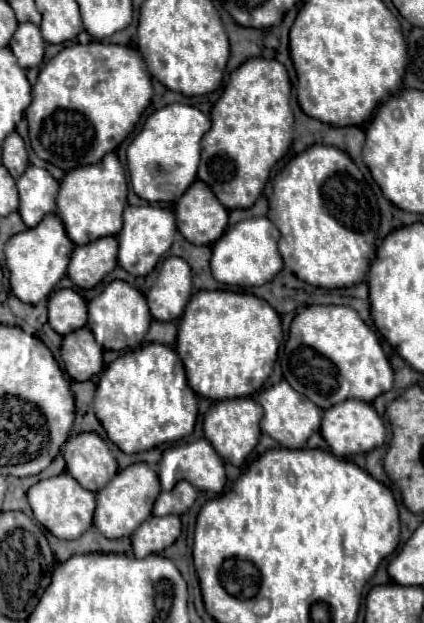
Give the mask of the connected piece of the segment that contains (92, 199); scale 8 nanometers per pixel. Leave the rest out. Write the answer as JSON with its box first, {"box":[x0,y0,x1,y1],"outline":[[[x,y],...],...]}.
{"box":[58,153,126,245],"outline":[[[116,153],[104,155],[100,163],[90,167],[78,167],[68,171],[66,177],[60,181],[58,193],[58,215],[66,227],[66,235],[74,245],[92,243],[102,235],[118,235],[122,229],[122,211],[126,207],[126,173],[120,165]]]}

